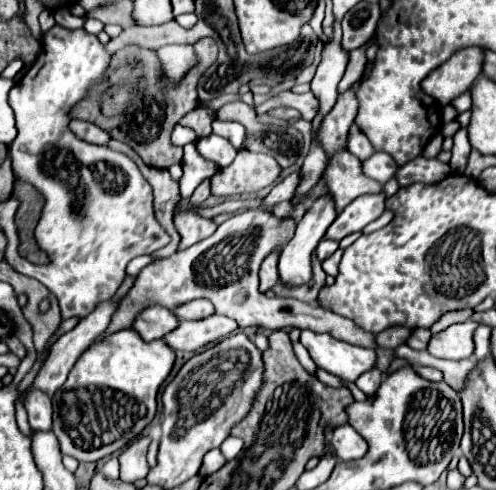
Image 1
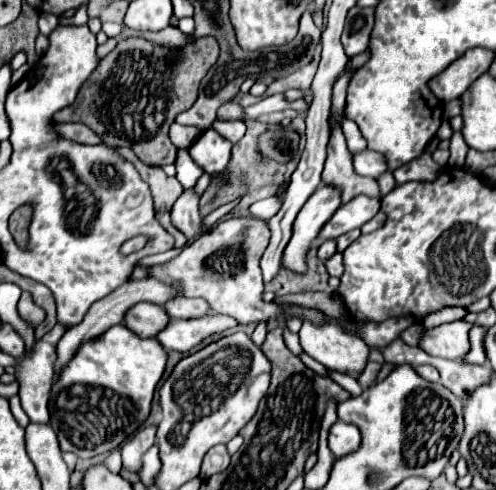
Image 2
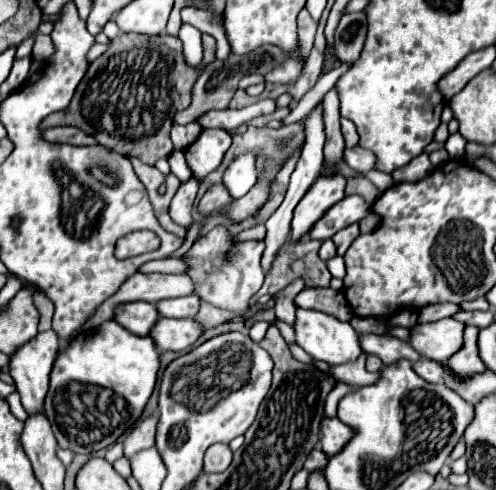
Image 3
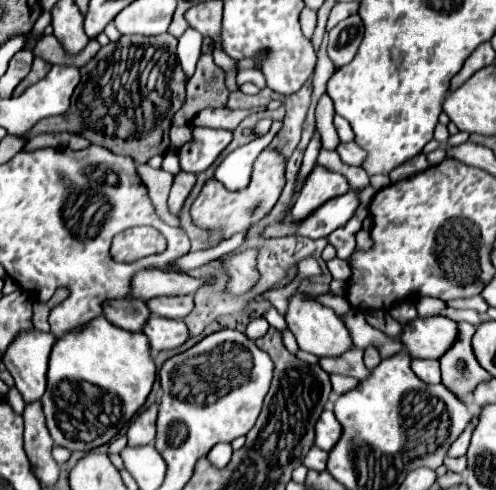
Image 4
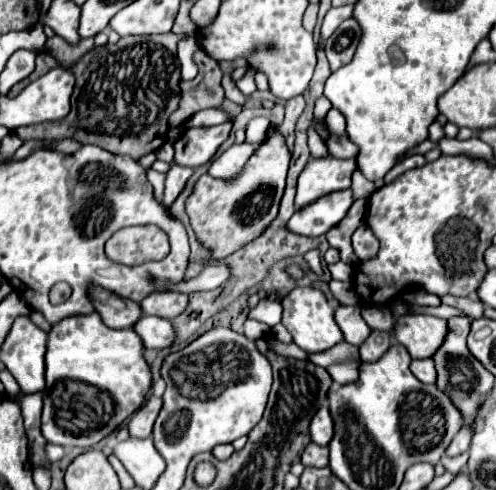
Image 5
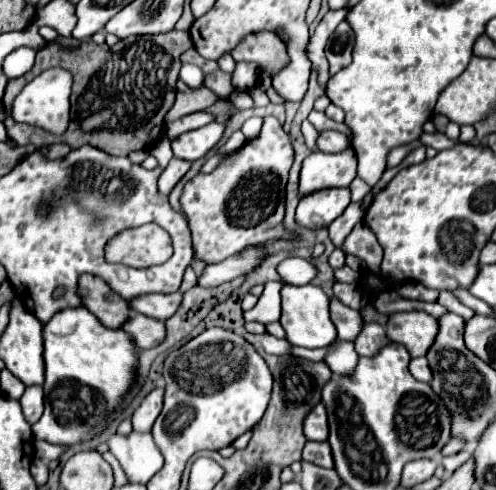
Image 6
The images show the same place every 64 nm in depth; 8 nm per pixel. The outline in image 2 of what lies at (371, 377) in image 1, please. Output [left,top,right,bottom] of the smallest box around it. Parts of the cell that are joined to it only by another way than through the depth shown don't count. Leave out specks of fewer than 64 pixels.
[358,362,380,388]

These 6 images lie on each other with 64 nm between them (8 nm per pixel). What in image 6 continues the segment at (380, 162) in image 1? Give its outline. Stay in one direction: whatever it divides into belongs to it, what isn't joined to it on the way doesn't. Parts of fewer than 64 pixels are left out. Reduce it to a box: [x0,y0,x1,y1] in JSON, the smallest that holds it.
[318,130,352,154]

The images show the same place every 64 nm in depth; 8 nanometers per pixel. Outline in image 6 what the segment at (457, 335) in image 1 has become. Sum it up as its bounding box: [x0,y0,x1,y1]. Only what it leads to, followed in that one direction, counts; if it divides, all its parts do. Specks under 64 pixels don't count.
[386,312,438,358]

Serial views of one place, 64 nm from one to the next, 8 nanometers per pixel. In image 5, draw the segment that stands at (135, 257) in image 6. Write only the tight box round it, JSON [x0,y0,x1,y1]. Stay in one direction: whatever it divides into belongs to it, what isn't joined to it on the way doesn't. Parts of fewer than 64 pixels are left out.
[106,226,168,264]

